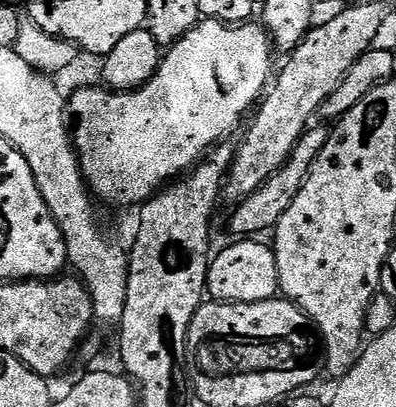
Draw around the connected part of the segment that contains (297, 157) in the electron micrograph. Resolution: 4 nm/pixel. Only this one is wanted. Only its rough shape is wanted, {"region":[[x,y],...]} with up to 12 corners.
{"region":[[311,125],[286,165],[237,203],[234,236],[273,231],[292,208],[327,127]]}

